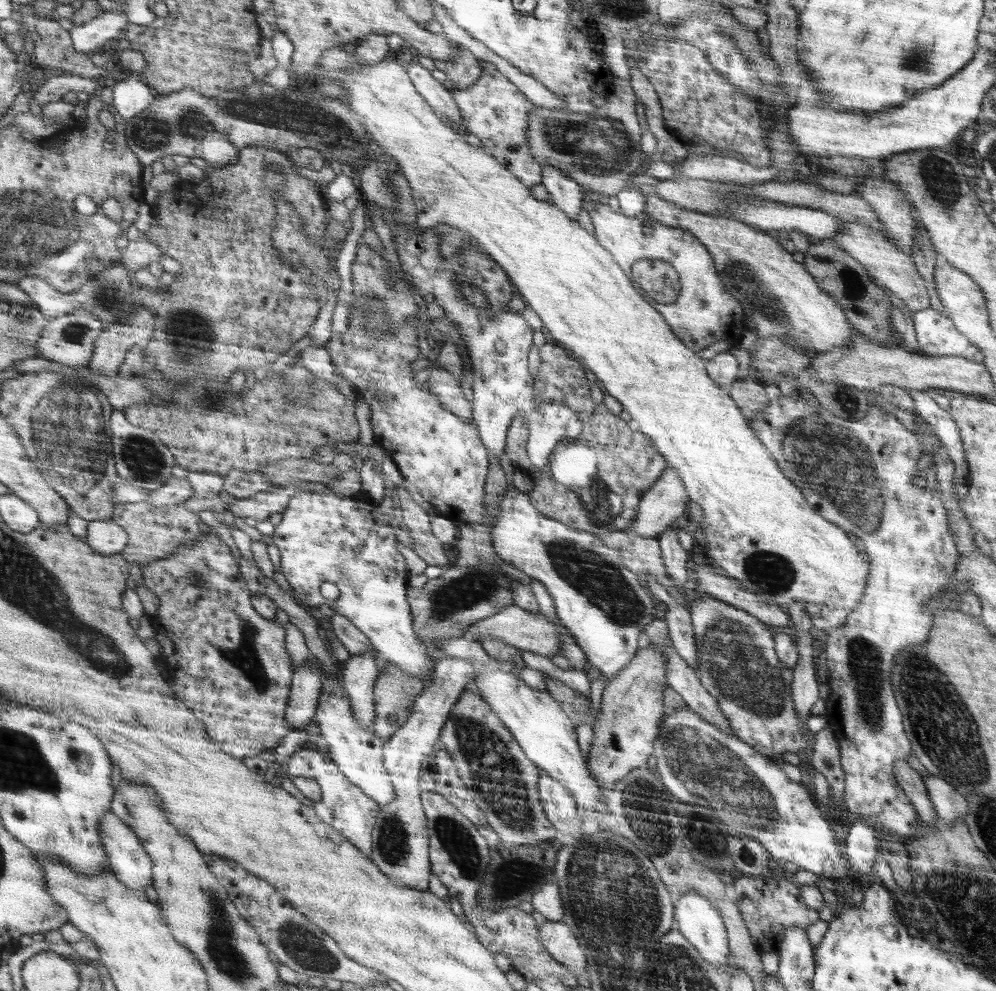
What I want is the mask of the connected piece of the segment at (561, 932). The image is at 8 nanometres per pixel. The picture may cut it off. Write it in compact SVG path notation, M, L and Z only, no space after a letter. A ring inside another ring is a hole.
M547 920L539 925L539 932L539 939L557 961L560 961L566 968L572 972L576 972L576 974L586 971L586 956L584 956L584 951L578 946L576 935L572 933L564 921Z

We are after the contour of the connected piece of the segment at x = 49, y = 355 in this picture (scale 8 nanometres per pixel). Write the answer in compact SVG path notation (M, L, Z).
M80 309L71 315L52 318L47 326L47 331L44 332L43 339L40 340L40 353L42 353L42 357L62 364L86 367L94 358L96 344L104 331L106 331L106 325L88 309Z

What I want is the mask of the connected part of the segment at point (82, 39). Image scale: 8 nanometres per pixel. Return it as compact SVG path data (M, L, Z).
M108 11L80 27L74 27L71 30L74 45L78 52L92 55L97 48L114 45L128 24L130 19L126 11Z

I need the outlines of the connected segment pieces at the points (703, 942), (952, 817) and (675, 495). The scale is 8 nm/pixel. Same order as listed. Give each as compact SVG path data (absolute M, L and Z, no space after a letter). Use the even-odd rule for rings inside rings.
M694 892L684 894L676 906L678 928L686 940L702 954L704 960L715 966L726 966L729 951L724 921L714 905Z
M922 776L924 785L928 789L928 797L936 809L938 818L948 826L952 826L958 818L965 820L968 812L968 801L946 780L932 776Z
M668 467L639 504L639 514L628 531L640 538L657 538L674 523L684 522L690 494L676 468Z

